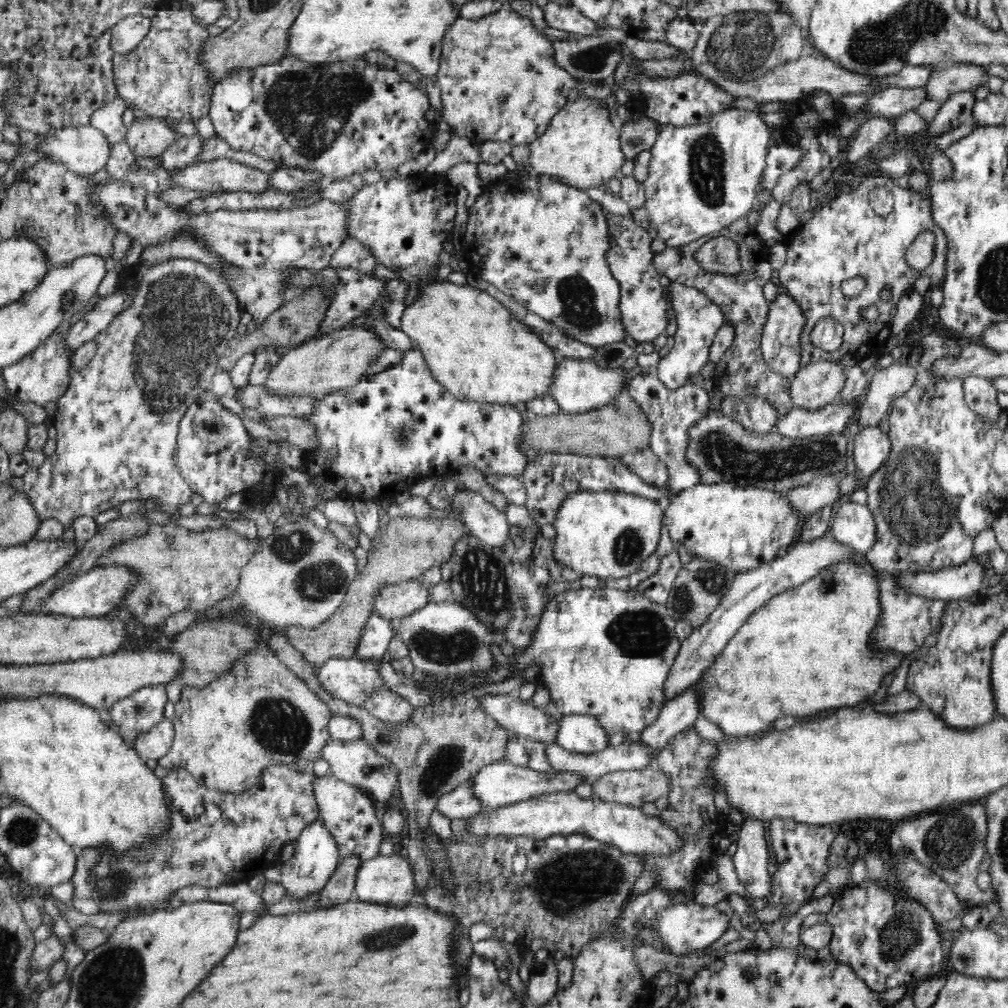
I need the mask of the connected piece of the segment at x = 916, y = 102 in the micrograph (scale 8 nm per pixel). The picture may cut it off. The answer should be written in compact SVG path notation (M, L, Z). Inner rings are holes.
M923 87L882 89L870 94L868 104L860 112L866 112L870 116L898 118L910 110L916 111L925 100L926 91Z

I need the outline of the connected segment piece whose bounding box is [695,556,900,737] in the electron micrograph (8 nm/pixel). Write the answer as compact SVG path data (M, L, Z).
M846 556L844 560L840 560L836 564L824 566L814 578L810 578L810 580L797 587L772 596L772 598L768 599L768 602L764 602L764 606L760 606L756 612L752 612L746 618L746 622L726 642L726 646L721 650L720 654L716 655L714 662L704 670L701 678L698 680L698 684L695 684L696 689L698 689L698 716L702 714L702 718L706 718L712 724L720 726L720 730L724 734L746 737L768 731L780 716L793 716L801 719L813 714L817 715L819 712L826 712L828 708L838 709L842 706L854 706L854 704L862 702L864 698L872 696L878 690L884 674L900 664L898 656L894 656L894 654L892 656L876 656L868 648L868 640L870 640L870 635L868 634L876 626L876 618L878 616L880 616L880 603L878 603L877 582L872 577L872 574L869 574L866 566L853 562L852 556Z

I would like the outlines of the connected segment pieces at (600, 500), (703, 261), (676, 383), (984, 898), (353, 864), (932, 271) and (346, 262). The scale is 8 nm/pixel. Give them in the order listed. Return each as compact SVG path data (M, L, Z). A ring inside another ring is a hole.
M576 490L568 492L552 525L556 529L556 539L552 557L560 567L570 568L584 575L587 582L601 583L610 577L624 578L638 571L643 561L652 556L659 546L662 525L663 503L638 495L606 490Z
M723 233L708 237L693 255L696 263L708 273L734 276L743 271L738 243Z
M671 282L667 290L671 296L671 309L675 314L677 330L673 337L673 347L666 356L659 360L654 372L664 387L675 391L689 385L690 376L700 374L704 364L709 361L708 350L710 350L714 337L725 321L722 310L704 292Z
M964 804L956 810L948 810L944 814L932 812L930 816L915 816L903 819L893 828L896 841L907 850L911 850L912 858L934 872L947 883L960 900L972 906L986 906L987 902L1000 902L996 889L980 889L978 885L978 866L986 858L987 848L987 814L982 804Z
M346 854L337 864L334 875L328 879L322 892L322 902L318 907L334 907L350 901L358 869L363 862L361 856L357 854Z
M881 175L882 186L890 190L894 197L894 210L882 218L874 210L868 212L868 177L863 178L855 191L837 194L826 208L818 208L812 218L800 224L791 235L780 242L786 244L786 263L779 269L780 289L786 293L804 317L804 328L800 332L800 366L816 361L834 361L842 365L844 356L851 354L857 360L885 352L888 349L890 321L895 307L902 296L913 290L913 284L921 276L928 276L933 286L944 282L944 262L948 243L942 229L934 223L930 200L924 194L910 190L903 182L890 176ZM924 231L934 233L934 258L928 268L916 270L906 260L906 251L914 239ZM862 276L866 286L857 297L844 295L840 288L843 280ZM882 291L890 291L888 298L882 300ZM875 304L880 311L875 323L868 323L860 315L860 308ZM820 318L835 318L844 327L843 345L833 353L825 353L808 342L812 326Z
M348 237L332 252L332 258L330 258L328 266L332 269L356 269L370 274L377 261L368 247L362 245L356 239Z

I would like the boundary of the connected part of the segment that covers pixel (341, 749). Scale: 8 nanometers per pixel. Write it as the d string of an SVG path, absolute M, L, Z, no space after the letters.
M331 738L320 748L317 758L322 758L328 762L330 774L348 784L365 788L372 792L378 801L385 802L393 796L394 788L398 782L396 778L398 769L392 765L390 759L378 755L364 739L339 741Z

